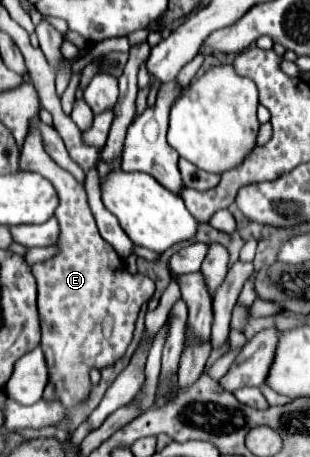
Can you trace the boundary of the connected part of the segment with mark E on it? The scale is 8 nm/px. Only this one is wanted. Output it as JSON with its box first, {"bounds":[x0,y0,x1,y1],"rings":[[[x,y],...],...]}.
{"bounds":[21,127,155,407],"rings":[[[37,127],[29,133],[21,147],[21,169],[43,175],[59,193],[55,217],[59,221],[59,253],[47,261],[35,263],[31,273],[37,281],[37,309],[41,321],[41,349],[49,367],[49,383],[63,405],[77,407],[89,399],[91,369],[111,367],[119,361],[131,343],[135,319],[143,303],[155,291],[155,283],[135,273],[131,275],[125,261],[99,235],[85,187],[61,169],[45,151]]]}

